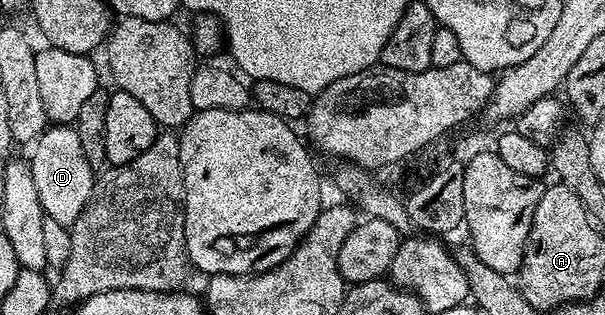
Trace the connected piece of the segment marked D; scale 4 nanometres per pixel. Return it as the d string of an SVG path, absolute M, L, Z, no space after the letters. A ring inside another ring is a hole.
M46 127L32 148L33 156L28 157L29 169L35 178L35 191L39 193L39 202L46 216L55 218L55 222L60 224L72 226L91 198L95 179L95 169L89 165L83 154L83 145L79 142L76 127Z

